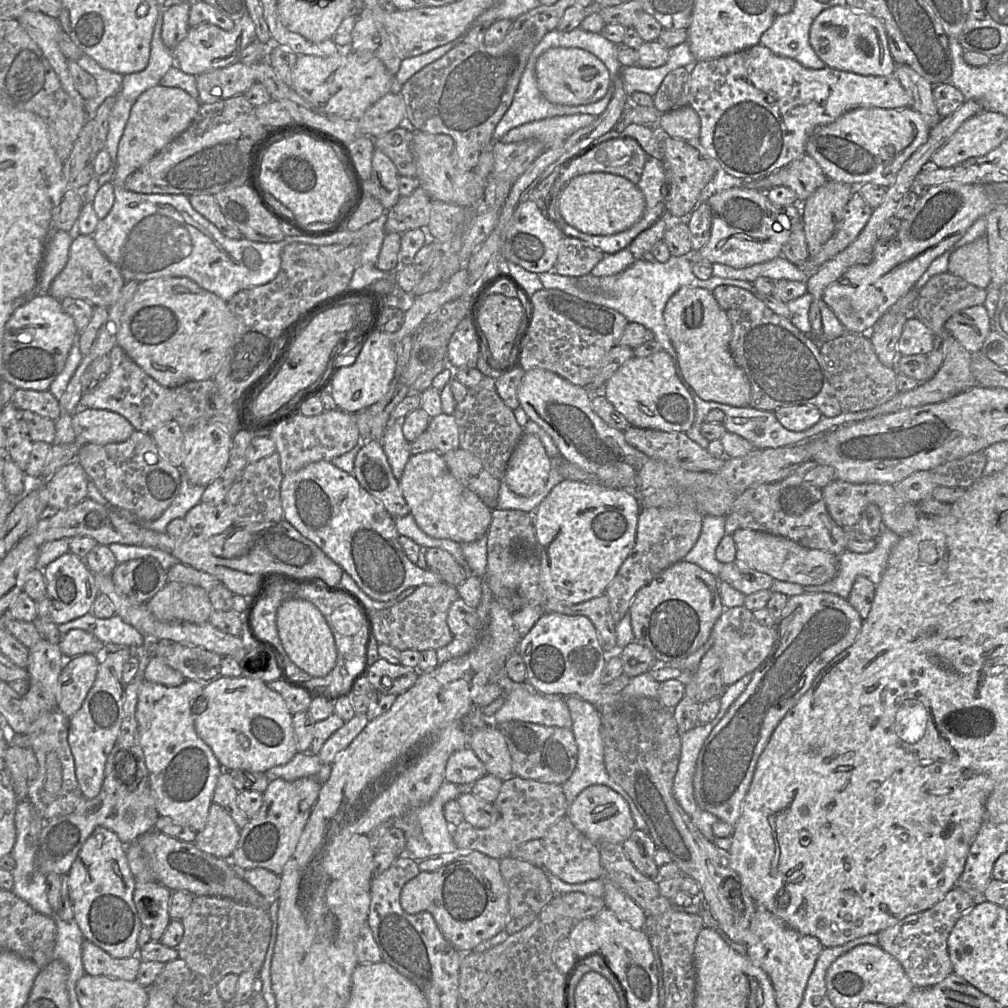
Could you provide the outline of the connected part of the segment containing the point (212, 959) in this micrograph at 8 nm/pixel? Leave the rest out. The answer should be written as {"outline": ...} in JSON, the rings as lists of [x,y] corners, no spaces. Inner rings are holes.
{"outline":[[[194,896],[193,902],[186,913],[186,915],[181,919],[184,928],[184,933],[181,942],[176,947],[179,954],[179,958],[183,959],[191,971],[202,974],[203,976],[211,979],[216,984],[227,974],[240,975],[245,971],[251,971],[259,975],[261,967],[263,965],[267,948],[270,942],[272,922],[270,916],[266,909],[259,908],[253,905],[246,905],[243,903],[238,903],[232,899],[224,897],[210,897],[210,896]]]}

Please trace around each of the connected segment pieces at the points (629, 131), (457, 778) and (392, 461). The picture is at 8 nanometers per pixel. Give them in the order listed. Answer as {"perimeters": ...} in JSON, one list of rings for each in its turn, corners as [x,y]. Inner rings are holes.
{"perimeters":[[[[630,124],[622,132],[612,129],[608,133],[602,135],[582,150],[582,153],[588,152],[594,146],[614,138],[630,137],[635,139],[648,156],[663,160],[662,154],[662,137],[663,133],[658,128],[650,128],[645,125]]],[[[465,747],[449,757],[445,768],[445,781],[453,784],[473,784],[486,774],[481,760],[472,749]]],[[[403,420],[390,422],[381,439],[393,475],[400,480],[406,463],[411,457],[410,443],[403,434]]]]}

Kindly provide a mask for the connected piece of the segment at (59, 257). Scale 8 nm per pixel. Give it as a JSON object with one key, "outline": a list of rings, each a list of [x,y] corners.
{"outline":[[[55,230],[47,245],[39,276],[39,294],[49,294],[53,280],[64,269],[75,235]]]}

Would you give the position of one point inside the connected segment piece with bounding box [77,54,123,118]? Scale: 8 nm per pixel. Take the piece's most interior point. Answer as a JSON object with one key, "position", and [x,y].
{"position":[108,83]}

